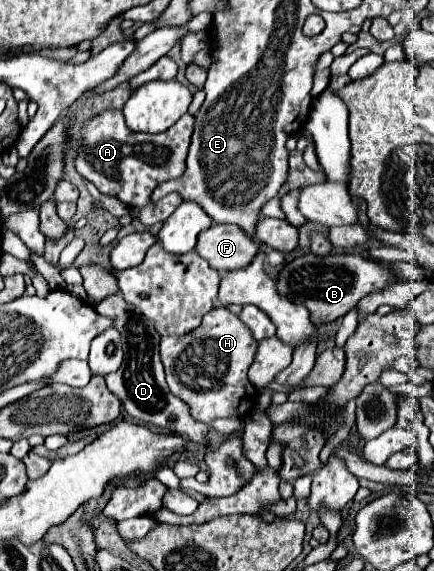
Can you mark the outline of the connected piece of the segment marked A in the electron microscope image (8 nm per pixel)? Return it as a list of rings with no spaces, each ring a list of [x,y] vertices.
[[[103,109],[95,117],[87,119],[81,127],[81,143],[75,155],[75,169],[81,177],[89,181],[101,181],[103,193],[117,197],[127,207],[139,209],[137,219],[143,225],[155,225],[169,217],[169,213],[179,206],[183,199],[176,192],[171,193],[157,203],[151,203],[153,189],[173,177],[179,177],[185,171],[187,149],[193,133],[193,115],[183,115],[173,127],[163,133],[135,133],[125,121],[123,113],[117,109]]]

